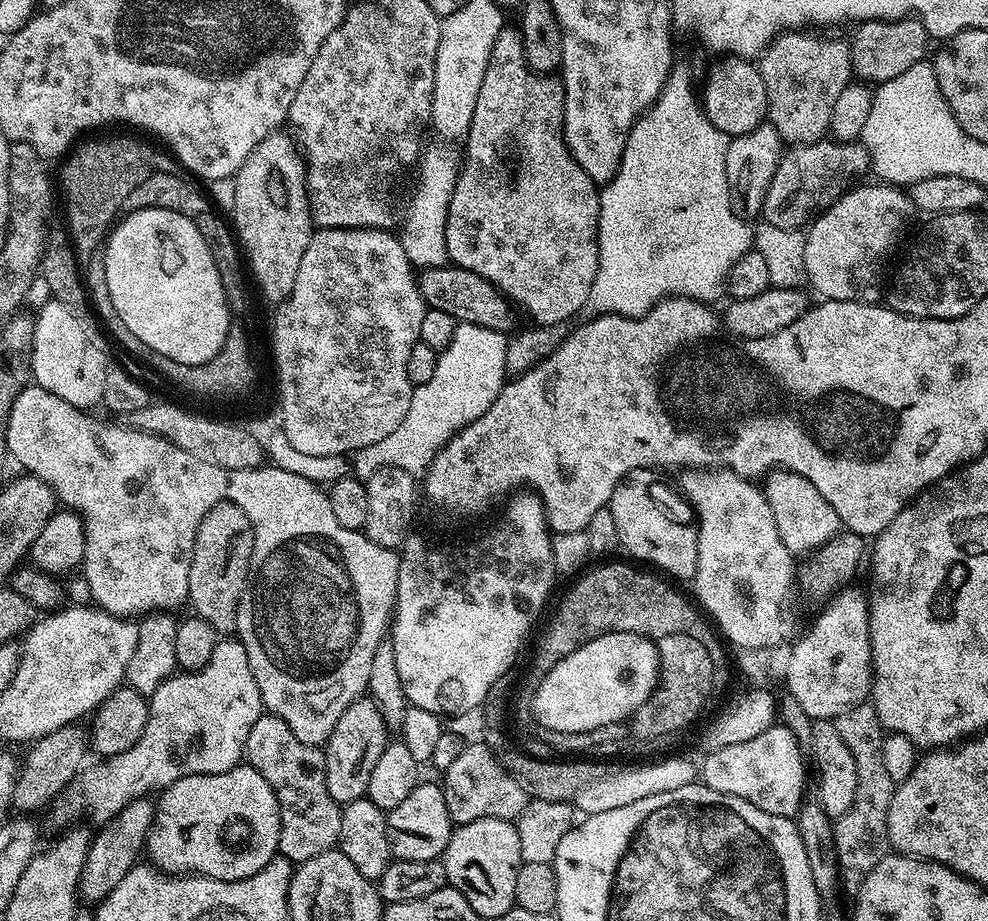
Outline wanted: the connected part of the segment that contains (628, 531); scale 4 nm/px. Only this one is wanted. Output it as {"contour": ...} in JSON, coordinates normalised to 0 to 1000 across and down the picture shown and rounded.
{"contour":[[[643,508],[629,519],[621,536],[615,542],[613,549],[617,558],[621,558],[628,595],[636,598],[641,609],[661,612],[656,615],[669,617],[664,618],[669,622],[677,621],[672,622],[677,626],[685,625],[688,630],[699,631],[703,626],[706,610],[705,574],[701,570],[700,573],[696,569],[688,570],[682,561],[676,560],[675,554],[660,540],[660,517],[662,512],[659,508]]]}

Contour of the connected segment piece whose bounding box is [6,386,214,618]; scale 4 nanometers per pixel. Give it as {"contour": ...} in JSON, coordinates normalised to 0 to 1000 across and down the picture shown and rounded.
{"contour":[[[29,419],[23,421],[14,436],[10,450],[8,451],[8,466],[6,476],[8,477],[8,493],[13,501],[17,499],[21,504],[25,514],[39,519],[47,523],[47,528],[53,530],[58,544],[66,553],[72,553],[80,557],[81,564],[85,568],[86,578],[86,602],[83,611],[83,626],[90,634],[90,645],[92,655],[96,659],[102,660],[104,664],[109,664],[113,669],[124,669],[127,671],[145,671],[152,664],[168,664],[178,662],[190,650],[190,616],[194,609],[194,598],[196,588],[200,580],[200,571],[204,562],[215,552],[217,546],[217,535],[211,529],[211,505],[213,502],[204,502],[204,497],[196,497],[196,493],[188,493],[180,484],[176,484],[172,479],[166,478],[163,473],[153,473],[147,469],[139,469],[138,466],[124,463],[122,460],[104,460],[101,456],[95,456],[88,446],[71,441],[59,428],[51,428],[51,423],[39,419]]]}

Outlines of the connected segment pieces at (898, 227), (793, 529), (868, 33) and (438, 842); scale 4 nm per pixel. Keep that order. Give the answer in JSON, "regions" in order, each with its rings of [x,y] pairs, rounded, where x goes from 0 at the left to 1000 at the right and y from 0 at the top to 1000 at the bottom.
{"regions":[[[[871,199],[855,208],[825,236],[817,249],[814,256],[817,307],[834,326],[873,327],[886,311],[903,268],[911,261],[919,229],[924,229],[925,223],[914,203],[886,199]]],[[[781,510],[776,514],[773,523],[771,533],[779,549],[779,558],[783,558],[787,584],[791,584],[791,593],[796,593],[796,597],[802,600],[803,605],[817,605],[851,577],[852,570],[848,558],[844,558],[844,549],[840,549],[840,545],[836,545],[836,541],[832,541],[828,532],[824,532],[824,523],[820,523],[812,515]]],[[[926,20],[914,22],[877,22],[860,39],[862,77],[871,88],[883,93],[896,91],[909,80],[917,80],[921,72],[936,68],[941,40],[937,28]]],[[[422,850],[421,856],[411,862],[410,869],[395,878],[392,888],[393,924],[403,934],[427,936],[448,931],[460,902],[457,889],[451,879],[449,857],[444,850]]]]}

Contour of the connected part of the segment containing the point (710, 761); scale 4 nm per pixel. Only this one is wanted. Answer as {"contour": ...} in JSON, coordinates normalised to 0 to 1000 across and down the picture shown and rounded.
{"contour":[[[782,788],[767,797],[767,801],[759,801],[759,806],[718,815],[713,830],[711,825],[711,850],[727,862],[737,860],[776,882],[801,887],[809,881],[810,863],[814,860],[814,825],[810,822],[810,808],[797,788]]]}

